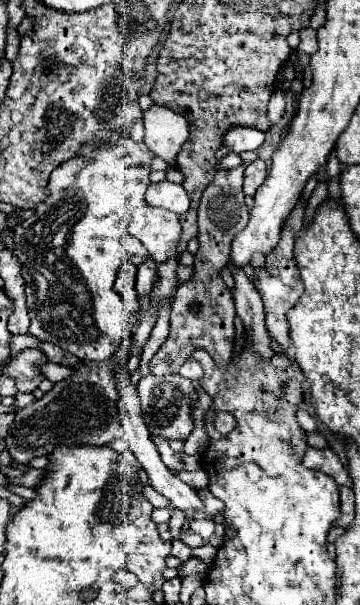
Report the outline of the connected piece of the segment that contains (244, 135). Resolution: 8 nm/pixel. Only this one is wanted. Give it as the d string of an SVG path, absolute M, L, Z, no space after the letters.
M234 125L224 133L224 139L222 139L222 145L234 153L256 151L262 143L264 143L264 133L246 125Z

